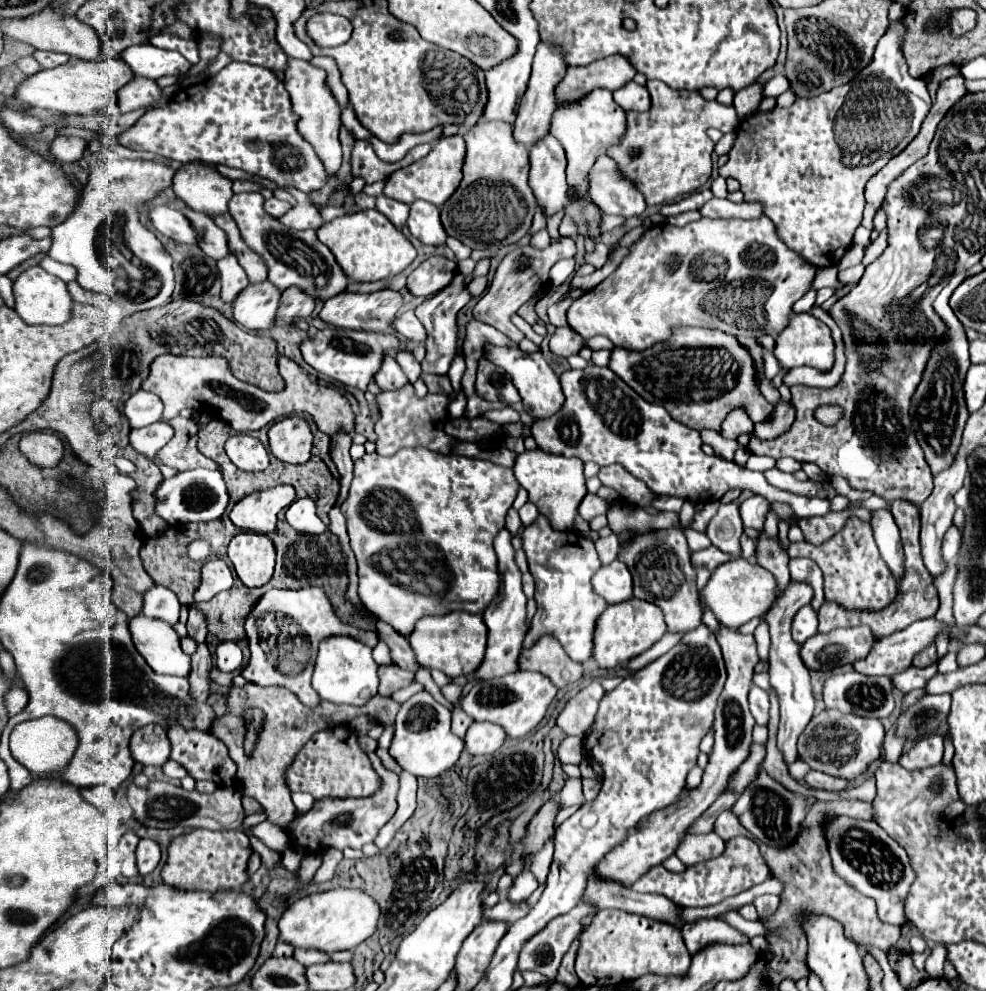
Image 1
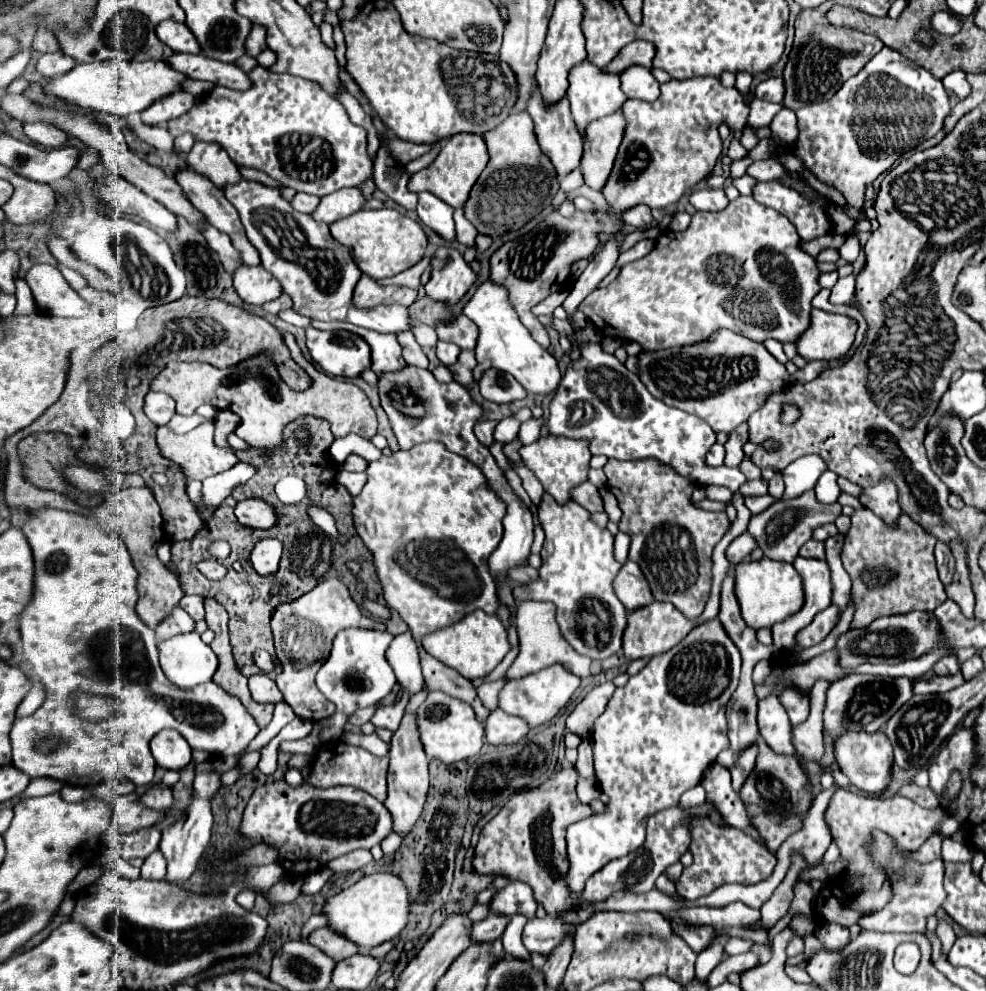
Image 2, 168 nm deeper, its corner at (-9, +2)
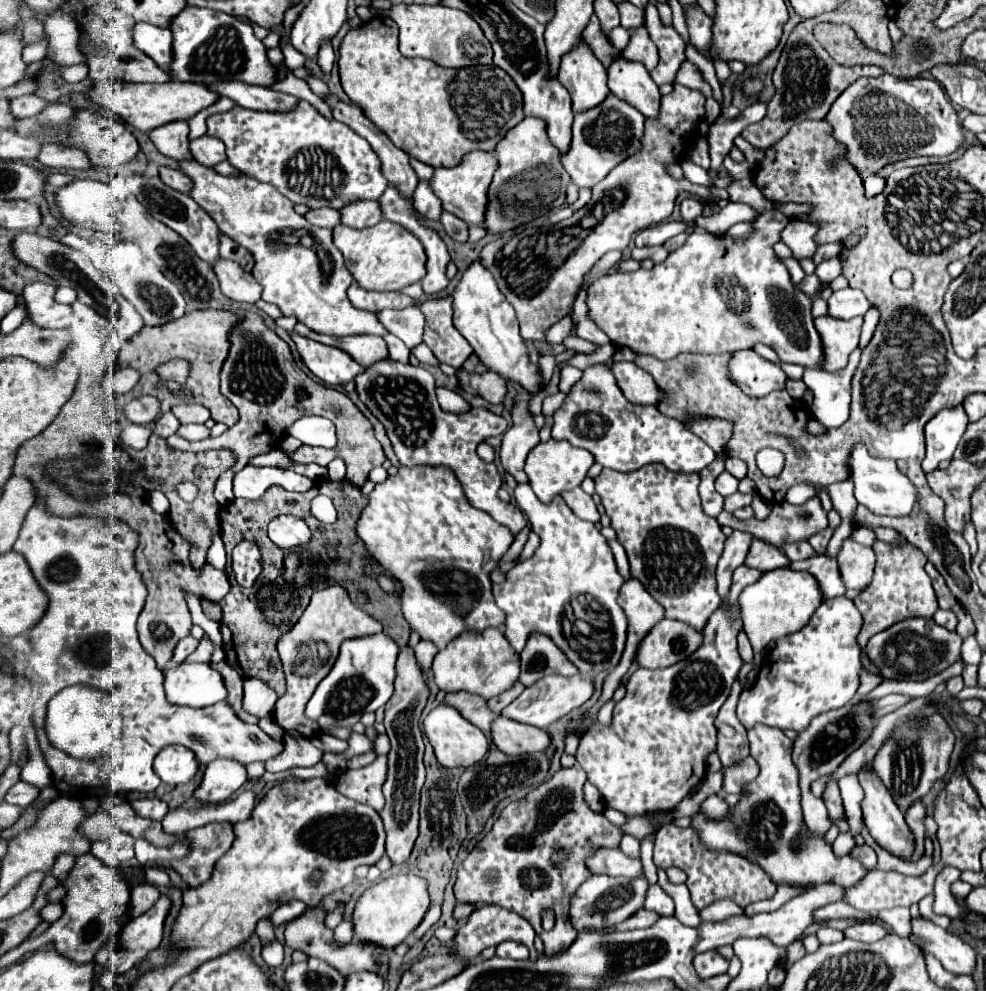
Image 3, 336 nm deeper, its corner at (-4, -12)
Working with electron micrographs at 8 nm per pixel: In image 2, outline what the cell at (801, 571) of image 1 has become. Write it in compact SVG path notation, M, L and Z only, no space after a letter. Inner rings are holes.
M809 540L799 550L799 556L803 556L803 558L815 558L815 556L819 556L819 560L825 560L825 544L817 542L817 540Z

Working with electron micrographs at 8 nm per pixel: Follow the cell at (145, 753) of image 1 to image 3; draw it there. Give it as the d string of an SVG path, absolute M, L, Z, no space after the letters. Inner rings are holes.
M166 746L154 758L154 772L160 776L164 784L176 786L194 778L198 770L198 762L194 752L186 746Z

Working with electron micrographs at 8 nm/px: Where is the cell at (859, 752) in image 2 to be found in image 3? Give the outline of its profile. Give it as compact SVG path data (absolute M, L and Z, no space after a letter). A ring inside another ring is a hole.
M866 766L860 768L858 772L858 780L860 780L860 786L864 790L864 800L862 800L862 814L864 814L864 824L868 826L872 838L884 848L888 850L890 854L894 856L900 856L900 858L906 858L914 852L914 838L904 822L904 814L902 810L898 808L898 804L894 802L894 798L890 798L890 792L886 790L886 786L882 786L882 782L878 782L878 774L876 770L866 770Z

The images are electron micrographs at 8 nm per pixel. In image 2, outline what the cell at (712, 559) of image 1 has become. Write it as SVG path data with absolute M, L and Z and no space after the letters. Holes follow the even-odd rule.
M743 532L741 536L737 536L731 542L731 546L727 550L727 560L731 564L739 564L743 560L743 556L749 556L755 548L757 548L757 540L749 532Z

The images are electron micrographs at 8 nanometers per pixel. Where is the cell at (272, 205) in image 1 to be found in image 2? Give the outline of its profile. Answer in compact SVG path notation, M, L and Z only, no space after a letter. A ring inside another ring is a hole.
M299 192L299 194L291 200L291 206L293 206L295 210L299 210L299 212L307 212L307 214L311 214L311 212L315 212L315 208L319 206L319 200L321 200L319 196Z

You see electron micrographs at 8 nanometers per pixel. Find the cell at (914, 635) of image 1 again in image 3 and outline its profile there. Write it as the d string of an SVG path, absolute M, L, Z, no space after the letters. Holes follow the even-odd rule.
M938 610L934 614L934 622L938 622L940 626L946 626L948 630L954 630L956 628L956 616L950 612L950 610Z

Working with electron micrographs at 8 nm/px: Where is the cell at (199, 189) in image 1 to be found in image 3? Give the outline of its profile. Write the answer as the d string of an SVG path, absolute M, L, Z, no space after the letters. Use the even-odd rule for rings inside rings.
M202 136L198 140L192 140L190 152L198 164L208 166L208 168L214 168L218 162L226 160L224 144L218 138L210 138L210 136Z

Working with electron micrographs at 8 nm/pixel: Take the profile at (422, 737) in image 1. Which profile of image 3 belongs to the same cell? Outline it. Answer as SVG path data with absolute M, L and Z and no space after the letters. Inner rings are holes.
M436 706L424 720L424 734L434 748L436 760L446 768L470 768L480 762L488 750L488 738L484 732L462 718L462 714L452 706Z

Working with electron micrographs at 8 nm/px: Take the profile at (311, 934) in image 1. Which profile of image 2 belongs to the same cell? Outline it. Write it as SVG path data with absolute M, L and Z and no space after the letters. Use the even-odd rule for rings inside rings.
M375 872L331 896L323 908L323 914L327 914L329 926L333 930L345 934L359 948L373 948L393 940L407 926L409 890L399 876L389 872Z

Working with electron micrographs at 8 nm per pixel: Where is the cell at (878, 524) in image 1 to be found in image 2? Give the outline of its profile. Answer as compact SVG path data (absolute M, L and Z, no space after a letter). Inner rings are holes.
M889 476L881 478L875 486L863 488L863 492L859 496L863 506L873 510L879 518L887 520L887 524L895 524L897 516L901 514L897 498L899 498L897 484Z

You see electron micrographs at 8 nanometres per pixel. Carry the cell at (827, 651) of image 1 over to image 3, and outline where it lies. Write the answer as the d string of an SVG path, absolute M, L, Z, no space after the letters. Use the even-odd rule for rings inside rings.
M906 618L896 622L888 630L882 630L866 644L866 656L880 670L884 678L894 680L926 680L960 658L962 638L956 632L938 626L934 620L926 618Z

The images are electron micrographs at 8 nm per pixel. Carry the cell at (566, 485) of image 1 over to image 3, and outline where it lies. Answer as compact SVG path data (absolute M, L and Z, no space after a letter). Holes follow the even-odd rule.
M548 440L548 442L540 442L538 446L534 446L526 458L526 466L524 472L530 478L530 486L534 490L534 494L538 496L540 502L548 504L552 502L558 494L572 490L576 486L582 484L582 480L586 478L588 468L594 464L594 456L588 450L582 448L574 448L570 446L566 440L558 442L558 440Z

